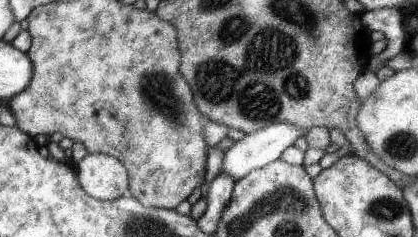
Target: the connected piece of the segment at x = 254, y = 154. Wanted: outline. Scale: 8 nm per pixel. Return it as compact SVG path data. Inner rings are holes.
M276 123L266 125L257 132L247 134L225 152L221 172L232 175L236 181L250 171L279 160L289 146L306 134L307 128Z

